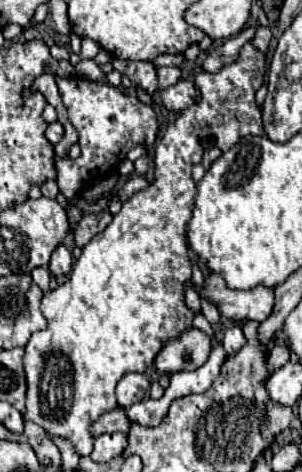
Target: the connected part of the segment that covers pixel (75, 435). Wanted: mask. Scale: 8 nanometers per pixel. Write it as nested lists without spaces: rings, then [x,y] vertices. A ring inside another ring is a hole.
[[[246,43],[242,49],[240,49],[240,59],[226,65],[222,71],[218,73],[206,73],[202,67],[196,67],[194,69],[194,83],[200,91],[200,99],[196,105],[188,107],[184,113],[180,113],[180,117],[168,125],[164,137],[160,139],[160,145],[158,145],[158,159],[154,157],[154,181],[150,183],[148,189],[144,191],[138,191],[134,193],[126,203],[122,203],[122,209],[120,213],[114,217],[114,221],[100,233],[100,235],[94,235],[92,241],[82,249],[82,255],[80,259],[74,263],[74,269],[70,273],[70,279],[68,283],[60,285],[58,289],[46,293],[42,297],[42,313],[48,321],[48,327],[44,331],[38,331],[38,333],[32,333],[30,341],[26,343],[26,353],[24,353],[24,371],[26,371],[26,413],[24,413],[24,421],[32,421],[36,425],[40,425],[48,435],[56,435],[56,437],[62,437],[62,439],[68,439],[74,447],[76,447],[76,453],[78,455],[90,455],[92,453],[92,447],[94,447],[94,435],[90,435],[90,427],[92,423],[104,415],[106,411],[112,411],[118,403],[116,403],[116,397],[114,397],[114,387],[116,383],[126,375],[126,373],[132,373],[132,371],[146,371],[152,363],[154,363],[154,357],[156,353],[162,349],[162,345],[174,337],[178,337],[184,329],[188,329],[192,325],[192,319],[194,319],[194,313],[186,307],[184,303],[184,283],[192,277],[192,263],[190,263],[190,257],[188,257],[188,245],[186,245],[186,223],[192,215],[192,207],[194,207],[194,197],[196,197],[196,183],[192,181],[192,165],[194,163],[200,163],[202,159],[202,141],[204,139],[212,139],[216,143],[216,147],[220,147],[222,151],[228,151],[232,145],[238,143],[240,137],[244,135],[262,135],[264,129],[262,129],[262,111],[260,107],[256,105],[254,101],[254,93],[256,89],[260,89],[262,81],[264,81],[264,65],[266,65],[266,57],[264,53],[260,53],[258,49],[254,49],[252,43]],[[56,355],[64,355],[68,359],[68,367],[70,369],[64,369],[64,365],[52,365],[52,357]],[[60,377],[62,379],[68,379],[68,387],[70,387],[70,395],[68,391],[64,391],[64,387],[60,387]]]

